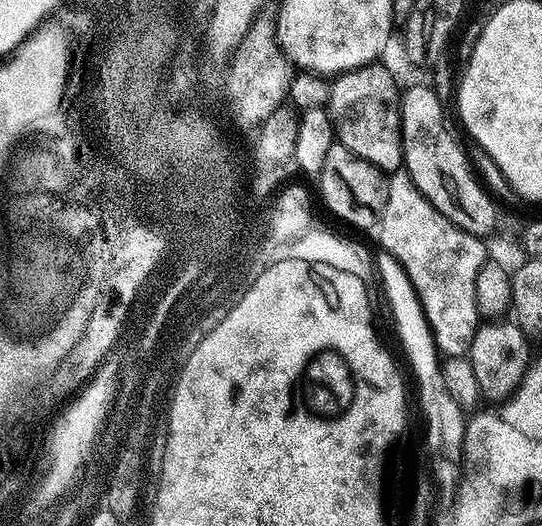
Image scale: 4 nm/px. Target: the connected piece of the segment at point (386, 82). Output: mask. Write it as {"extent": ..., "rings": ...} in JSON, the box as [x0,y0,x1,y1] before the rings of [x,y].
{"extent":[325,63,404,173],"rings":[[[367,63],[352,71],[344,71],[330,84],[331,96],[325,106],[334,127],[334,138],[357,157],[369,161],[384,173],[404,166],[401,88],[395,84],[391,71],[379,63]]]}

